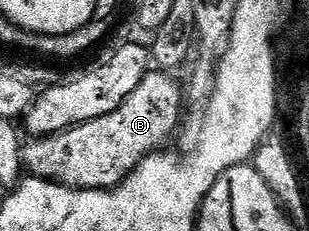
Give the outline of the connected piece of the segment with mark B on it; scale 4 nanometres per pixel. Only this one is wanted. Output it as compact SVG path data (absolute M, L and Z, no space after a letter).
M151 71L109 115L65 129L55 137L30 139L21 146L21 164L27 174L55 181L68 189L112 189L149 153L159 152L174 133L182 113L182 93L166 71Z

